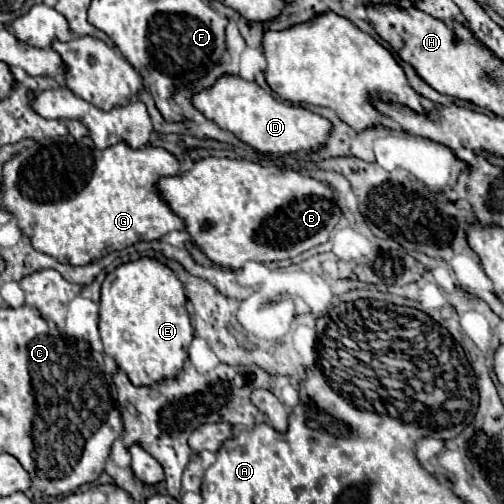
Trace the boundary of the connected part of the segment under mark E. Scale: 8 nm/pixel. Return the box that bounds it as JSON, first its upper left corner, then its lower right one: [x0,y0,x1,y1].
[99,257,193,387]

